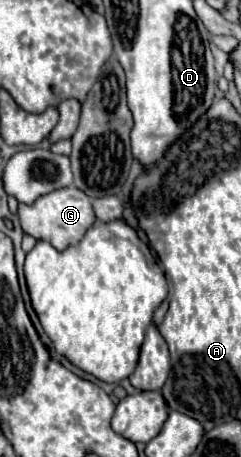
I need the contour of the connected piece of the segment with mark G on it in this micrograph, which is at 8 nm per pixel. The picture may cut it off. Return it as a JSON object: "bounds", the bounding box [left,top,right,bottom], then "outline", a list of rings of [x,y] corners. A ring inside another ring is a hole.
{"bounds":[19,185,97,251],"outline":[[[69,185],[69,187],[55,189],[47,195],[39,197],[31,205],[21,203],[19,205],[19,221],[27,235],[31,235],[39,241],[51,243],[57,251],[65,251],[69,245],[75,245],[81,241],[81,237],[97,221],[97,217],[93,213],[93,199],[83,195],[83,191],[79,191],[75,185]]]}

